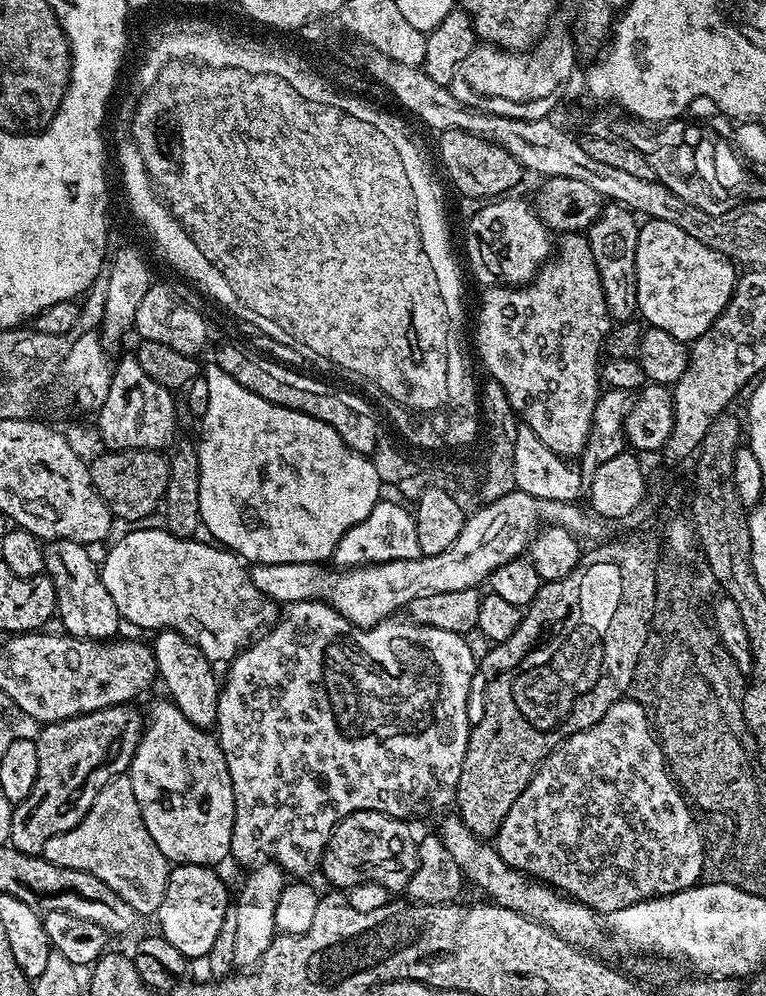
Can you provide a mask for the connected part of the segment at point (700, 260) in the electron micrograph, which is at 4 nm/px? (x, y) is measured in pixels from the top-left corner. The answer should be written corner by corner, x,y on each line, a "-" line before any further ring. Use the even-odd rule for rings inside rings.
648,218
640,224
636,306
651,327
666,330
666,334
685,342
697,340
728,305
737,279
738,268
732,260
692,238
674,222

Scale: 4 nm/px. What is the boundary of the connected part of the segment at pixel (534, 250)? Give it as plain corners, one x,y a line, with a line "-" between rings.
496,198
485,203
488,204
485,208
480,208
473,214
472,221
468,224
468,233
464,236
468,264
484,286
492,286
500,281
519,281
523,272
525,277
535,276
554,248
550,229
540,220
535,207
530,206
529,201
527,204
524,200
508,199
512,198

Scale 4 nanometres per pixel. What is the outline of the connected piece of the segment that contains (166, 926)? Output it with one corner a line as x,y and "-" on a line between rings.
176,864
168,873
168,889
164,891
164,900
158,913
159,935
165,941
168,939
173,944
171,947
184,956
207,957
218,934
224,929
230,902
228,906
228,892
216,877
216,871
215,867
203,864

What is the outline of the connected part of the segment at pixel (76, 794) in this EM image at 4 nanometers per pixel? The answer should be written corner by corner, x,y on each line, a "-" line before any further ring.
115,704
113,708
103,708
85,716
76,716
72,720
45,724
39,731
40,736
35,737
36,749
44,752
44,764
38,764
36,779
44,780
44,784
34,782
32,789
36,791
36,800
32,800
32,804
40,808
44,800
64,800
64,812
56,812
56,804
52,804
52,816
68,816
68,820
60,820
60,828
66,832
70,830
68,824
72,824
72,820
84,819
88,808
108,781
129,767
130,758
136,755
136,743
142,732
140,712
132,704

